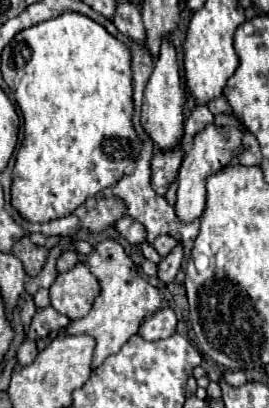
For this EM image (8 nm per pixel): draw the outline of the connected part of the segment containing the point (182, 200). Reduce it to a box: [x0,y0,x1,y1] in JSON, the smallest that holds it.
[175,123,243,223]

